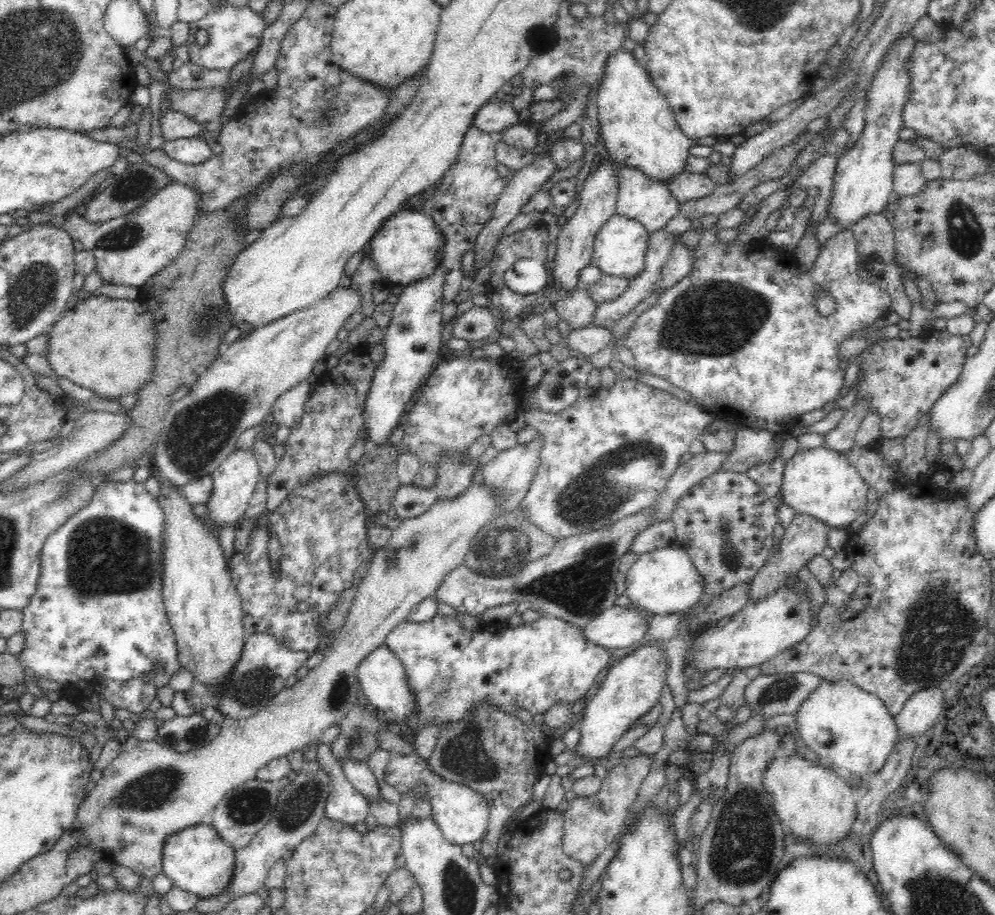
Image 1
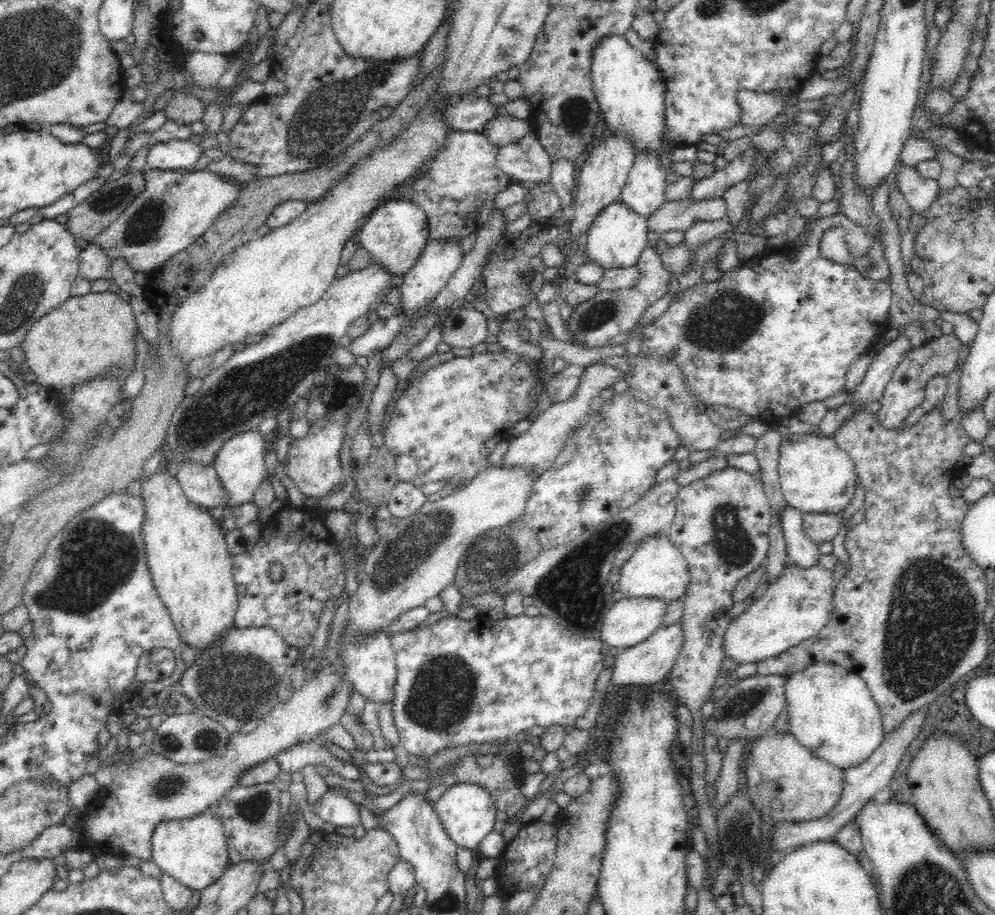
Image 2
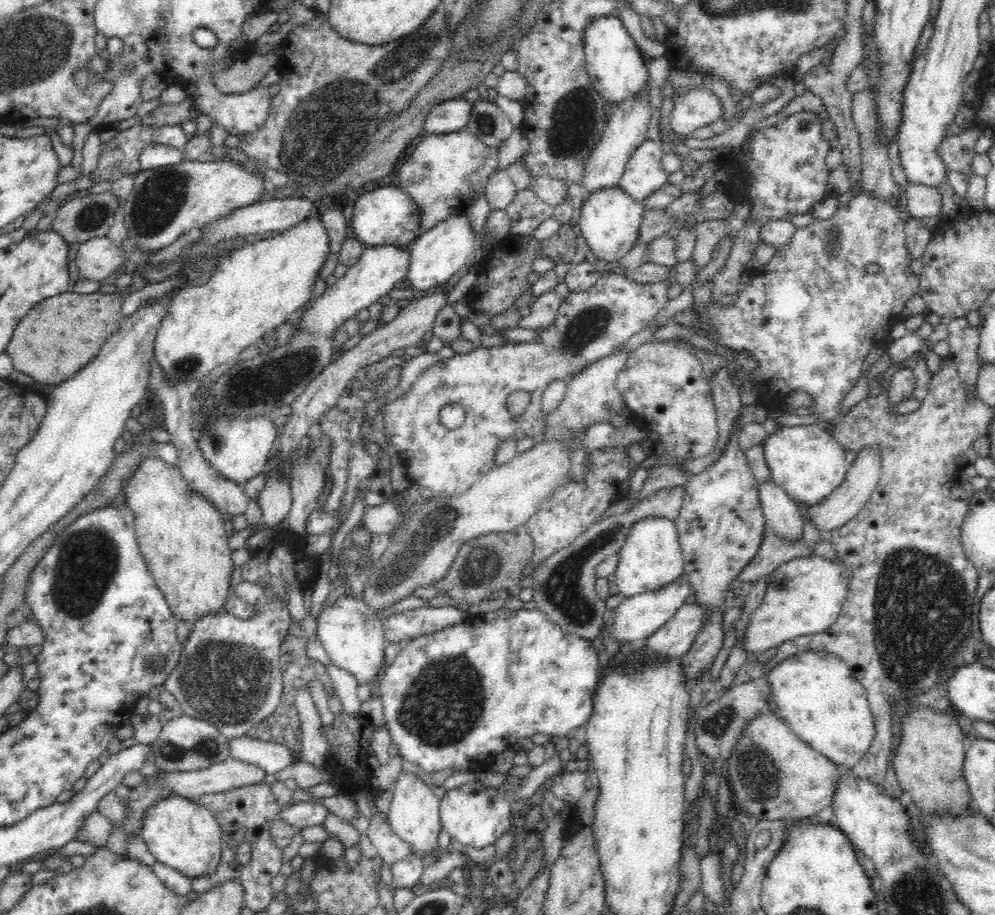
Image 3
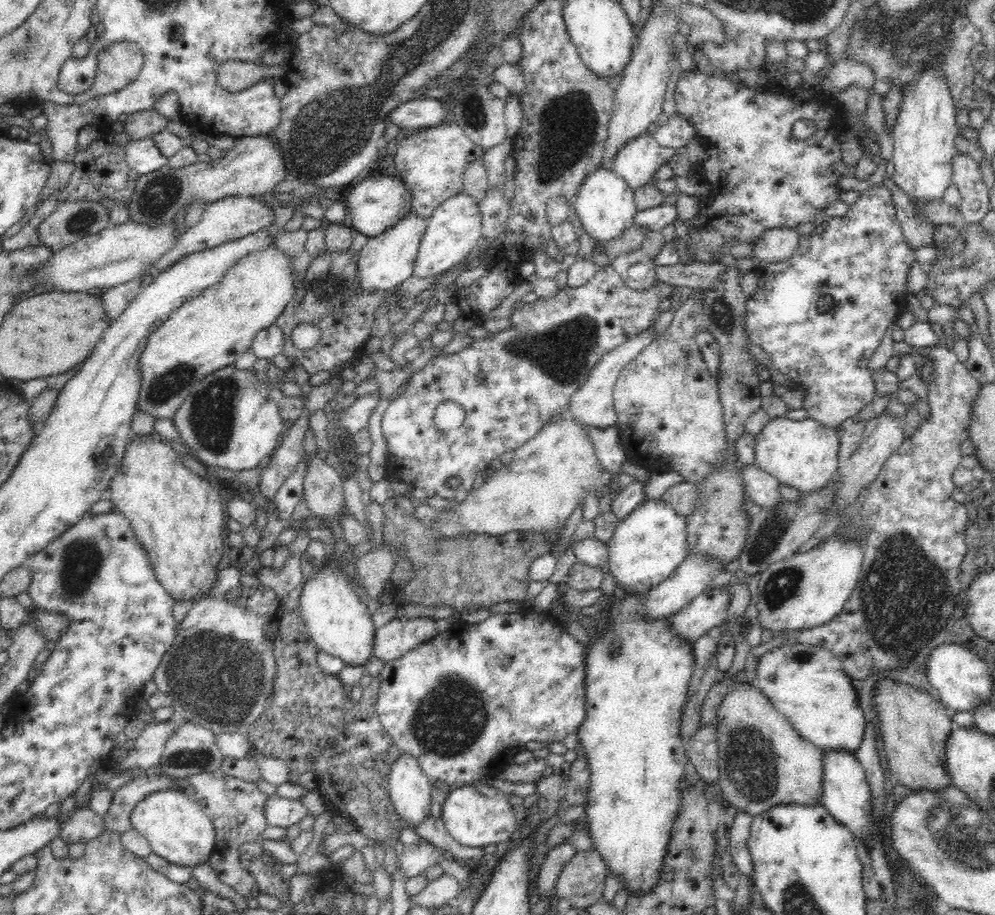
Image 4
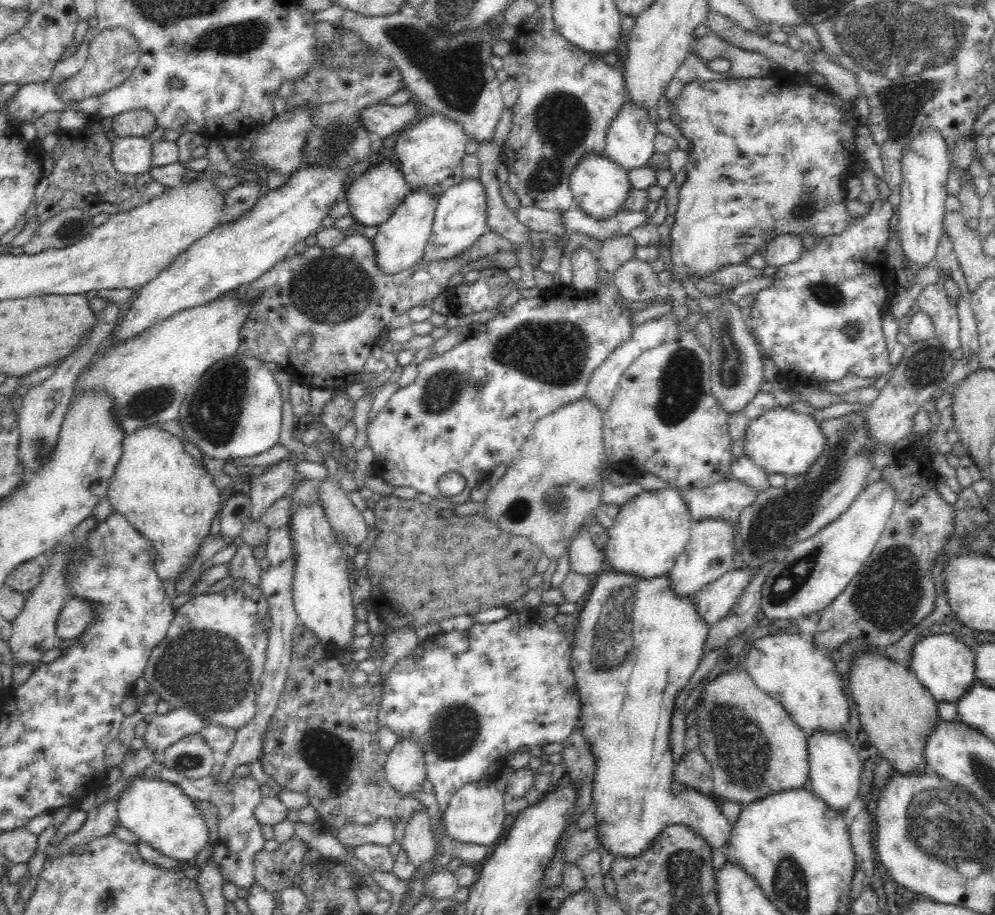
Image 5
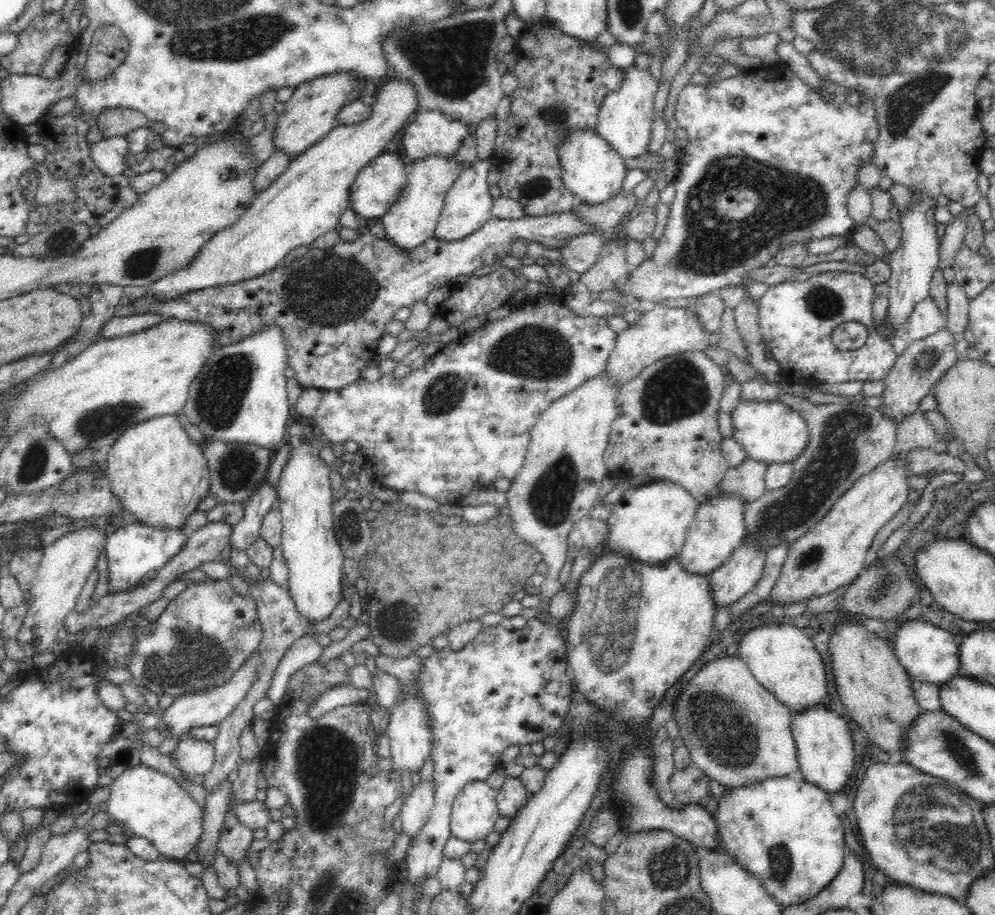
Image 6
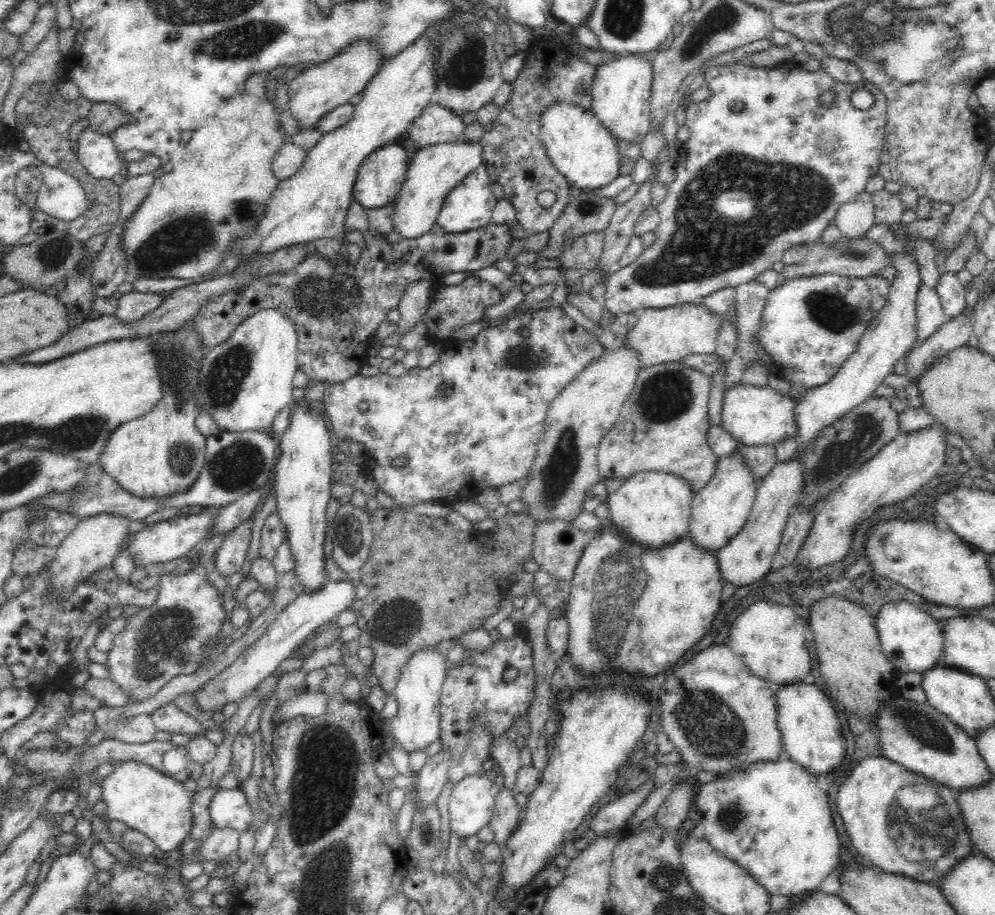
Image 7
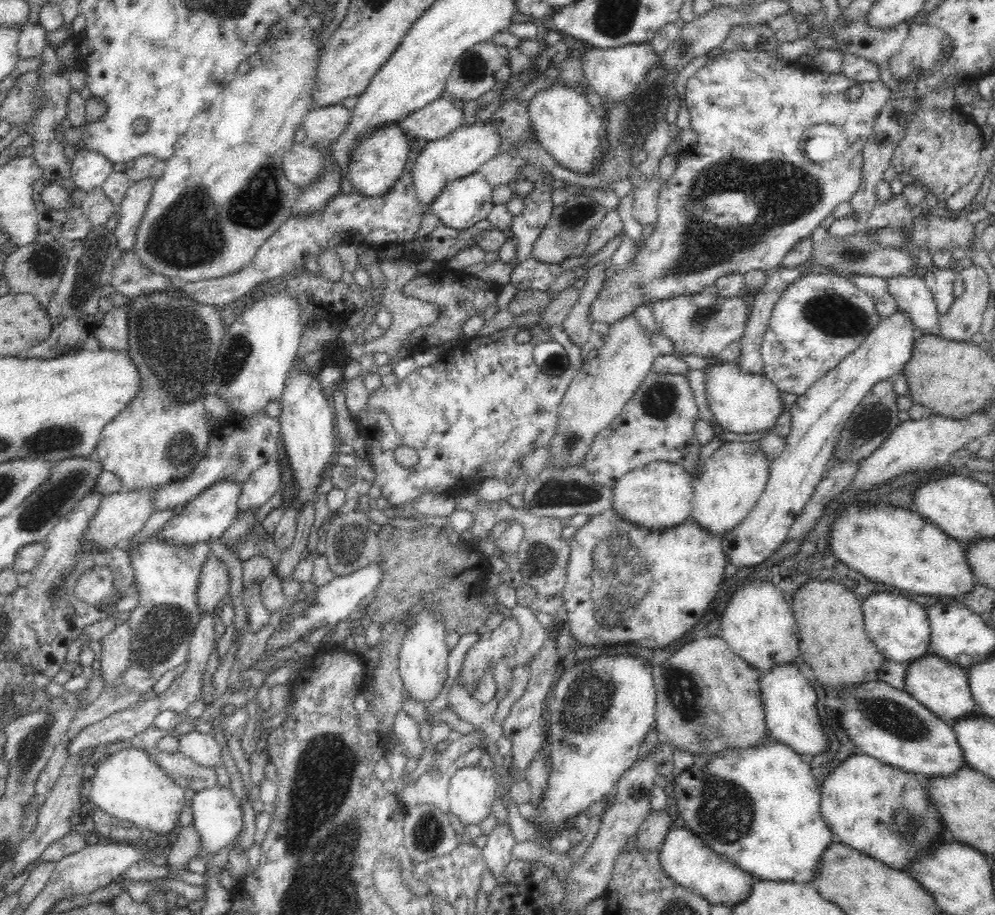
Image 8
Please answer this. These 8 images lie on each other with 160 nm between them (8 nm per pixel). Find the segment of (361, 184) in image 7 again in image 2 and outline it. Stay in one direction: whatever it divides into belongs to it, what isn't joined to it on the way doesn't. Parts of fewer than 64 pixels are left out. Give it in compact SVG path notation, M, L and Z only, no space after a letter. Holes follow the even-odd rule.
M384 200L361 223L356 241L361 244L374 263L382 265L393 276L406 274L415 266L428 240L426 213L411 200Z

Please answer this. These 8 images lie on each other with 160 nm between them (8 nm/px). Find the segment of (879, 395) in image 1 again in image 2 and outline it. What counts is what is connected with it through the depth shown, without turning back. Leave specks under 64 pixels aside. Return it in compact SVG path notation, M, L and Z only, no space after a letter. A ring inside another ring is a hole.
M954 333L943 334L933 341L928 340L922 348L913 346L908 354L900 361L895 368L893 377L885 386L881 397L881 408L878 412L880 424L884 428L899 427L912 408L920 405L925 398L926 382L932 374L943 374L948 376L954 370L954 364L958 360L960 340Z

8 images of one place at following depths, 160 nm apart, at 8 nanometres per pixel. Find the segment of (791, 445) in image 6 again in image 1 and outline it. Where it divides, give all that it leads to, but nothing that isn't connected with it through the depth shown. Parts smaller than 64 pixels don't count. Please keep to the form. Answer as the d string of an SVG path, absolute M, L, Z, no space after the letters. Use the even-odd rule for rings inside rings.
M822 445L812 449L798 448L794 455L786 460L779 493L783 503L793 508L796 513L809 514L830 527L845 529L864 512L867 505L866 492L868 492L868 485L864 483L864 479L860 477L856 469L850 465L846 454Z

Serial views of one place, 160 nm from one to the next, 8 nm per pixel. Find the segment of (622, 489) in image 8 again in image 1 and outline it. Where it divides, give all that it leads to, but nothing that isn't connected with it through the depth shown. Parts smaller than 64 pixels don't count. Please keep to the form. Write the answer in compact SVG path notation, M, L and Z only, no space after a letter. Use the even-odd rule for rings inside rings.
M673 545L642 553L635 559L625 574L625 594L632 605L652 615L686 612L698 603L704 588L700 574L694 569L686 551Z

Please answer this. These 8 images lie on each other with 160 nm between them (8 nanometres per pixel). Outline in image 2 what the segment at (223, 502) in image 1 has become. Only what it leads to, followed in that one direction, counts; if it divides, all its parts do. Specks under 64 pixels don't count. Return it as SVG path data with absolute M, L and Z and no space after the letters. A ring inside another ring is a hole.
M257 428L240 432L220 446L213 465L220 477L220 482L223 482L224 490L228 493L229 501L227 504L230 507L247 504L248 498L252 498L260 483L266 478L264 457L267 452L268 446L265 443L264 434Z

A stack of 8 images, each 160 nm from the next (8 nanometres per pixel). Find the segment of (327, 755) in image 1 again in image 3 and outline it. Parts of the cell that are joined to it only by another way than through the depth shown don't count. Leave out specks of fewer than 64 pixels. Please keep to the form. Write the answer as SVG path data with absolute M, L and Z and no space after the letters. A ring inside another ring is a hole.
M298 799L280 806L276 819L282 819L298 830L306 828L306 826L321 825L326 814L328 814L328 809L322 804L318 804L316 800Z

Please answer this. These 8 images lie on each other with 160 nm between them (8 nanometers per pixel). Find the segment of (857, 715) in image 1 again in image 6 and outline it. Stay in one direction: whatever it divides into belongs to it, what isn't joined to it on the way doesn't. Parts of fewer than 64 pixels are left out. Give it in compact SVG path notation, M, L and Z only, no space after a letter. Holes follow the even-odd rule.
M776 622L755 627L738 643L738 658L751 670L754 678L788 708L802 710L804 706L827 704L826 672L820 654L803 626Z

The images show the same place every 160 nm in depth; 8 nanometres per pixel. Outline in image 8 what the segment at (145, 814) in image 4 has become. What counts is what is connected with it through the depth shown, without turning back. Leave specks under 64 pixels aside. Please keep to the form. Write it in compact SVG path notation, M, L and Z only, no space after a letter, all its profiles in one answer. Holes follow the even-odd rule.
M131 746L102 757L97 761L98 767L90 771L85 796L90 810L103 810L111 817L128 820L137 828L163 835L179 821L185 805L185 790L167 776L156 761L150 759L148 751Z

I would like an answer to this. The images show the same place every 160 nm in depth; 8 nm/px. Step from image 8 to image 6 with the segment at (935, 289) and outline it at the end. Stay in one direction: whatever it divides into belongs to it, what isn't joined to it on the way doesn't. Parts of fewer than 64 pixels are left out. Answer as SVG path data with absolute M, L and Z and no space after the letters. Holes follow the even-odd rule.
M955 281L946 286L946 316L947 330L961 337L966 324L969 323L969 298L964 289Z

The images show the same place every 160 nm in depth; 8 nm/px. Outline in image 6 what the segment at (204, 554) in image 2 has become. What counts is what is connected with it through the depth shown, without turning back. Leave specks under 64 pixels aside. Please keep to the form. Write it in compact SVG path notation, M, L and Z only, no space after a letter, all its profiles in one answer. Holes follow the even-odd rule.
M183 413L163 414L134 424L124 430L109 448L103 451L102 462L110 481L114 496L130 514L138 516L139 522L161 528L169 526L174 530L185 528L186 518L196 512L196 505L208 494L208 465L201 443L192 440L184 429Z

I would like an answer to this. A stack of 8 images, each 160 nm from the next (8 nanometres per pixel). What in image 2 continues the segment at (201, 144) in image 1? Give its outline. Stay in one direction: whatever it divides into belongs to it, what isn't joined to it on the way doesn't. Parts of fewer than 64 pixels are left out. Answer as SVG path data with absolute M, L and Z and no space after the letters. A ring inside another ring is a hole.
M196 139L154 143L149 148L146 167L159 170L188 170L202 154L204 149Z

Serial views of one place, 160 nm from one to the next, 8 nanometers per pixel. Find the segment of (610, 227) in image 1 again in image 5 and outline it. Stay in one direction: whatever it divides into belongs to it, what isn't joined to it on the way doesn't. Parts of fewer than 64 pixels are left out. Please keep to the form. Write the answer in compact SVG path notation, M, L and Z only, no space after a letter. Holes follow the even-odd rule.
M587 153L574 168L569 179L569 188L574 196L575 206L600 220L622 211L622 202L628 199L631 185L628 171L612 159L604 154Z

